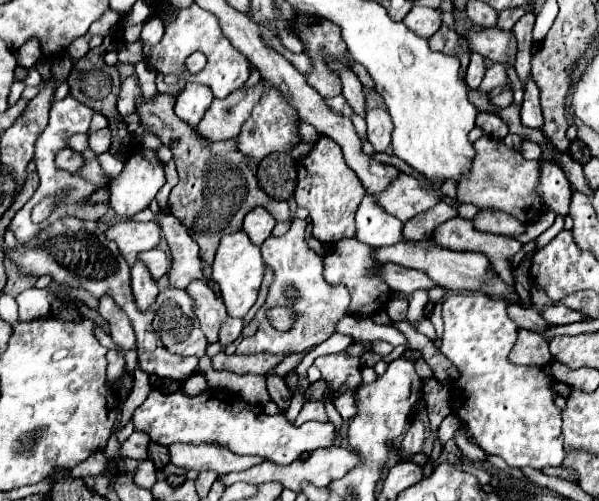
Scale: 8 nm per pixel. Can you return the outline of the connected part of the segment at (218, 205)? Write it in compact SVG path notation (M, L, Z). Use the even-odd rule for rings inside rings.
M157 92L153 98L137 98L137 114L141 116L141 124L157 136L163 144L171 146L173 162L179 172L179 184L169 194L171 212L181 220L181 224L189 230L193 240L199 244L199 256L205 264L213 264L215 250L225 234L233 234L241 230L243 218L249 210L263 206L277 222L291 222L289 204L267 196L257 186L257 164L251 158L239 154L235 140L227 142L207 142L205 138L195 138L195 130L179 120L173 112L175 96ZM233 166L235 170L223 170Z

